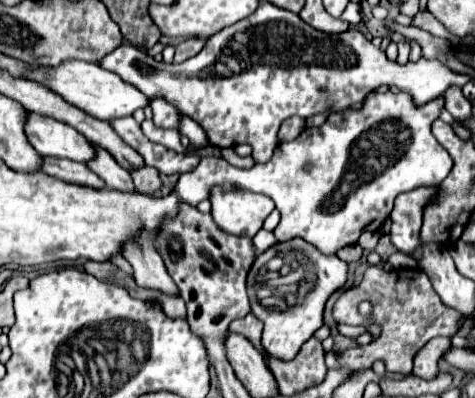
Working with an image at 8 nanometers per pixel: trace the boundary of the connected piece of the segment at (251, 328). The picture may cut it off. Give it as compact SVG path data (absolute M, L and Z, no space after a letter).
M247 315L243 319L237 319L231 323L231 333L241 333L245 335L253 345L255 349L261 349L261 333L263 333L263 323L255 317L255 315Z

